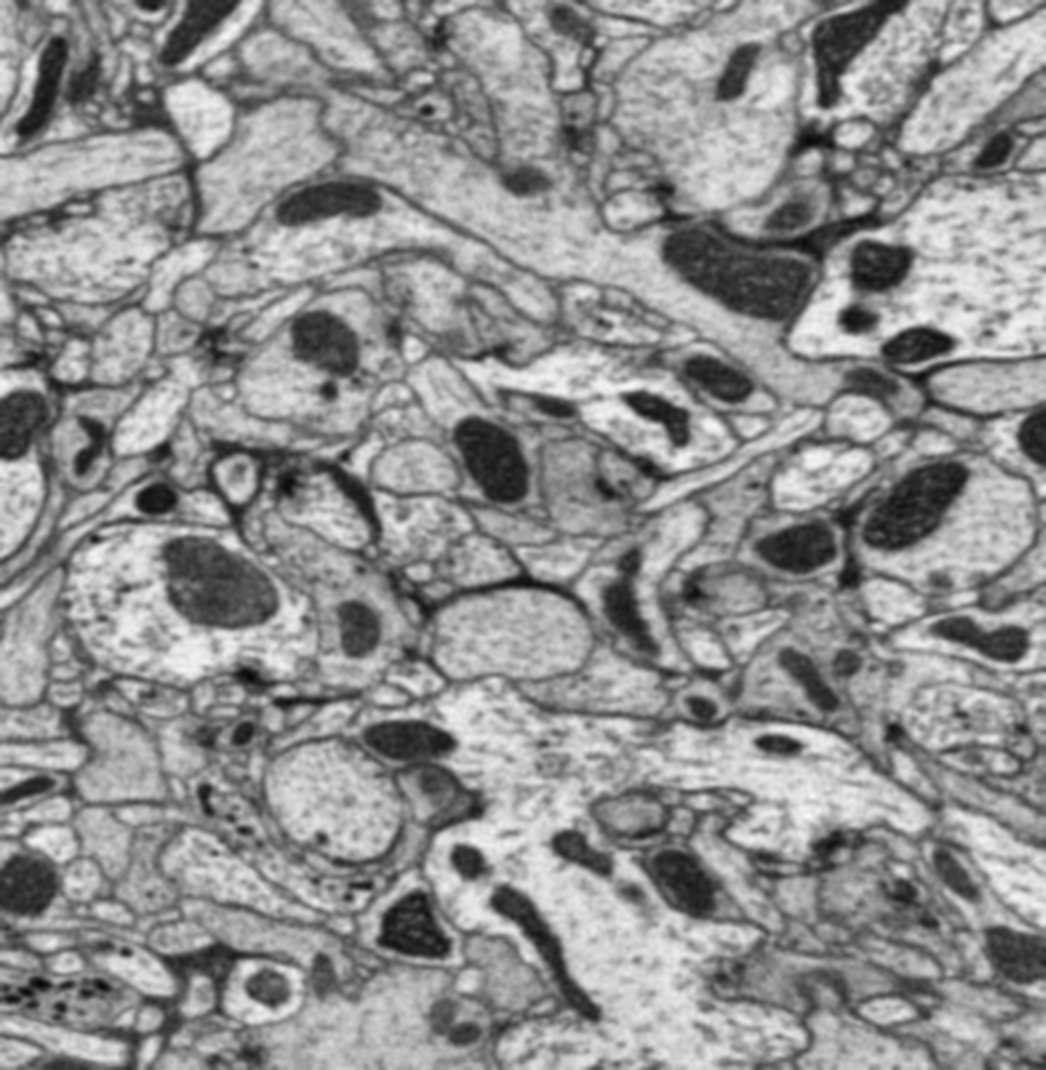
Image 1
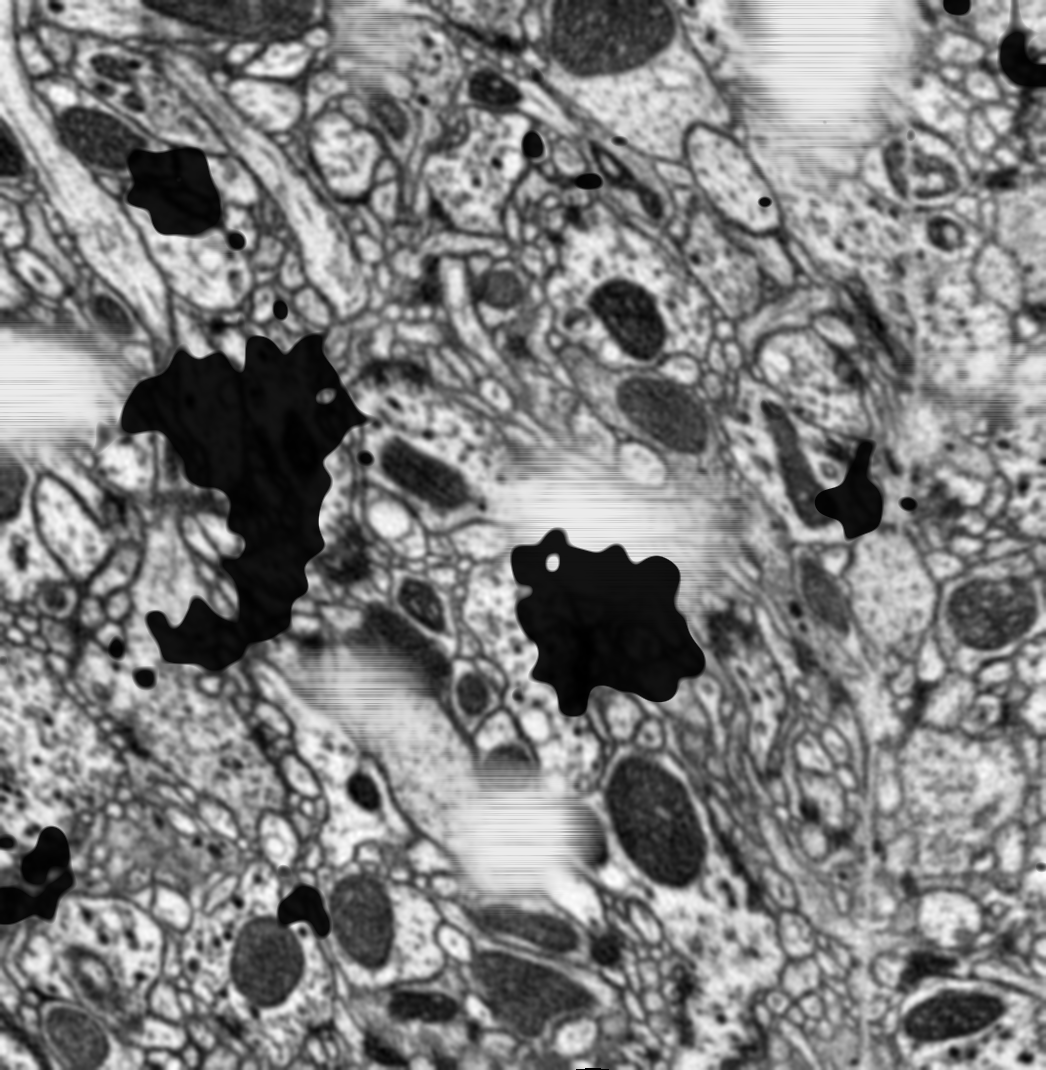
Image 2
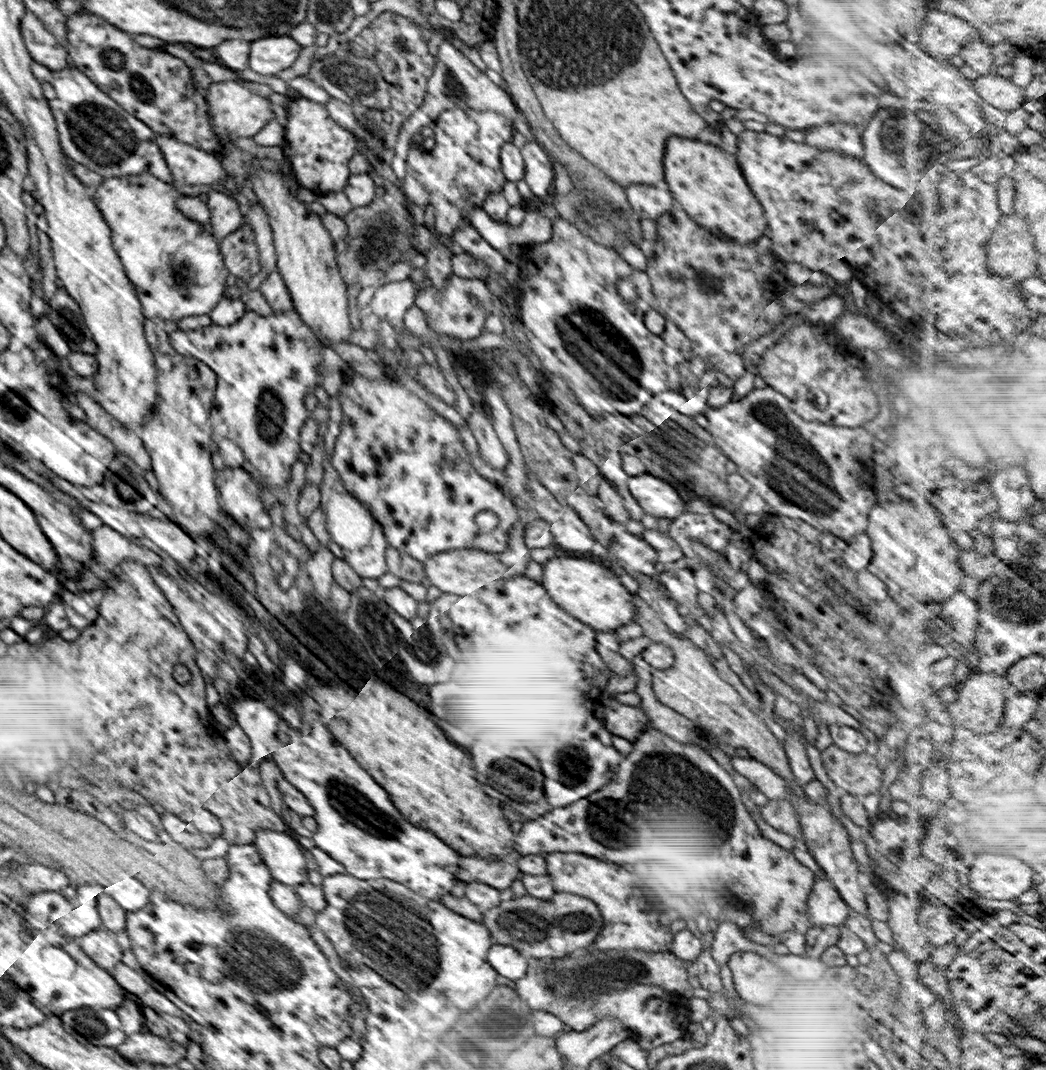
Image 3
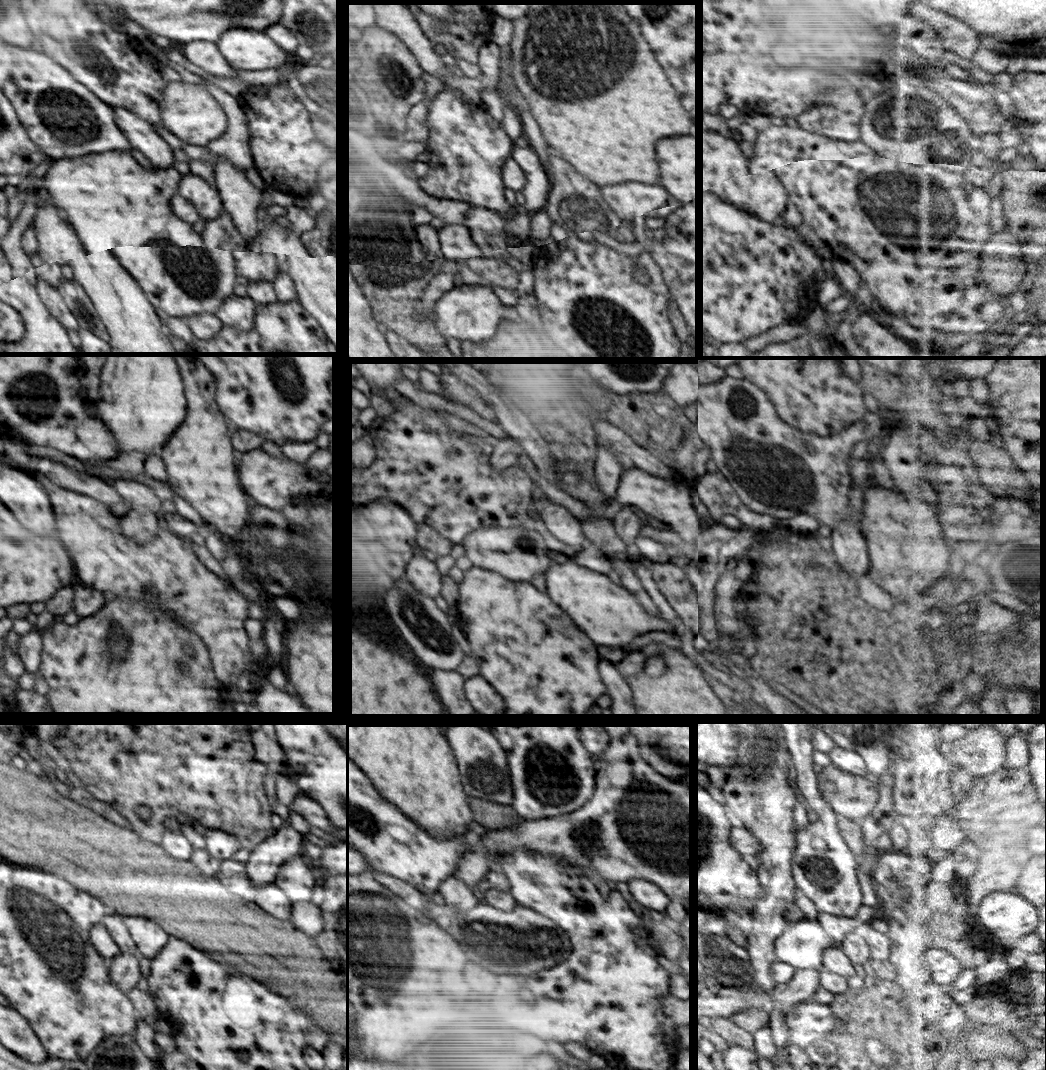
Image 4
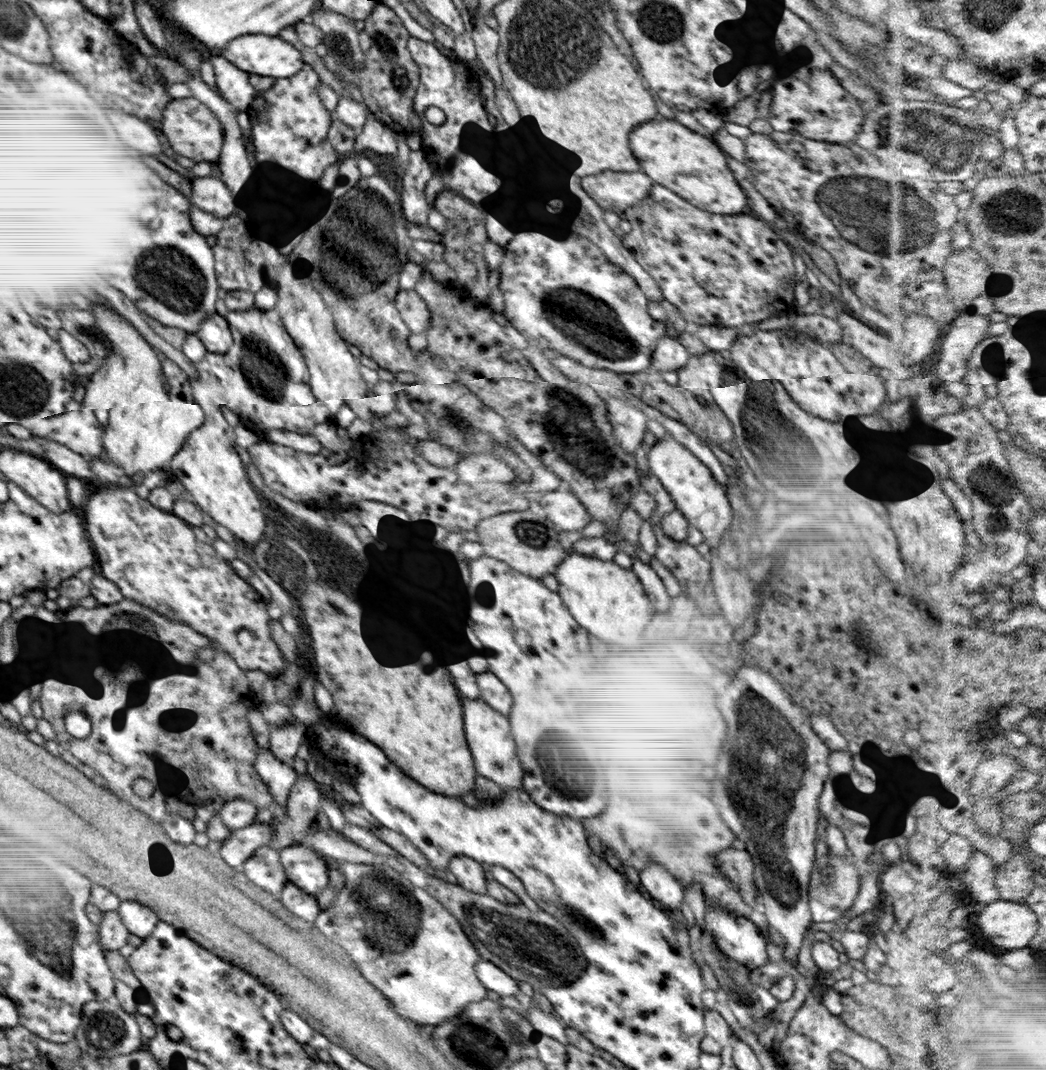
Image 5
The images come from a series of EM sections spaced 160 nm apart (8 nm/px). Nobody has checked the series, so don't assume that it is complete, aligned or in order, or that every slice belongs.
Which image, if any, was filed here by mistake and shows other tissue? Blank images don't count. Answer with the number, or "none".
1

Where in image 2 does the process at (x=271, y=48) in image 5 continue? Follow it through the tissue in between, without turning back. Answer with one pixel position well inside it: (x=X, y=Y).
(x=281, y=61)

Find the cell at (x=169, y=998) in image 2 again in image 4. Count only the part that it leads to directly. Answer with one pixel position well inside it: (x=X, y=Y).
(x=125, y=969)

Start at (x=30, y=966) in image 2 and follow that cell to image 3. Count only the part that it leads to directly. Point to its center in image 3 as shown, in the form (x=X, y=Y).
(x=48, y=913)

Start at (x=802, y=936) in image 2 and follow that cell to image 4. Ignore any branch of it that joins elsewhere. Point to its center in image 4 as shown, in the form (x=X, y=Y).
(x=803, y=945)

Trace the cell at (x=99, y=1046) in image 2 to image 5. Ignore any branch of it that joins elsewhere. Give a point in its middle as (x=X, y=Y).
(x=0, y=1011)

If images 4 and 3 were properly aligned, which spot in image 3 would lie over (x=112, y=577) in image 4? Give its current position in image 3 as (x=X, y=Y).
(x=101, y=590)

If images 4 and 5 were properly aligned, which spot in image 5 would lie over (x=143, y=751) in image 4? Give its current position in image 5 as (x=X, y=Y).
(x=148, y=723)

